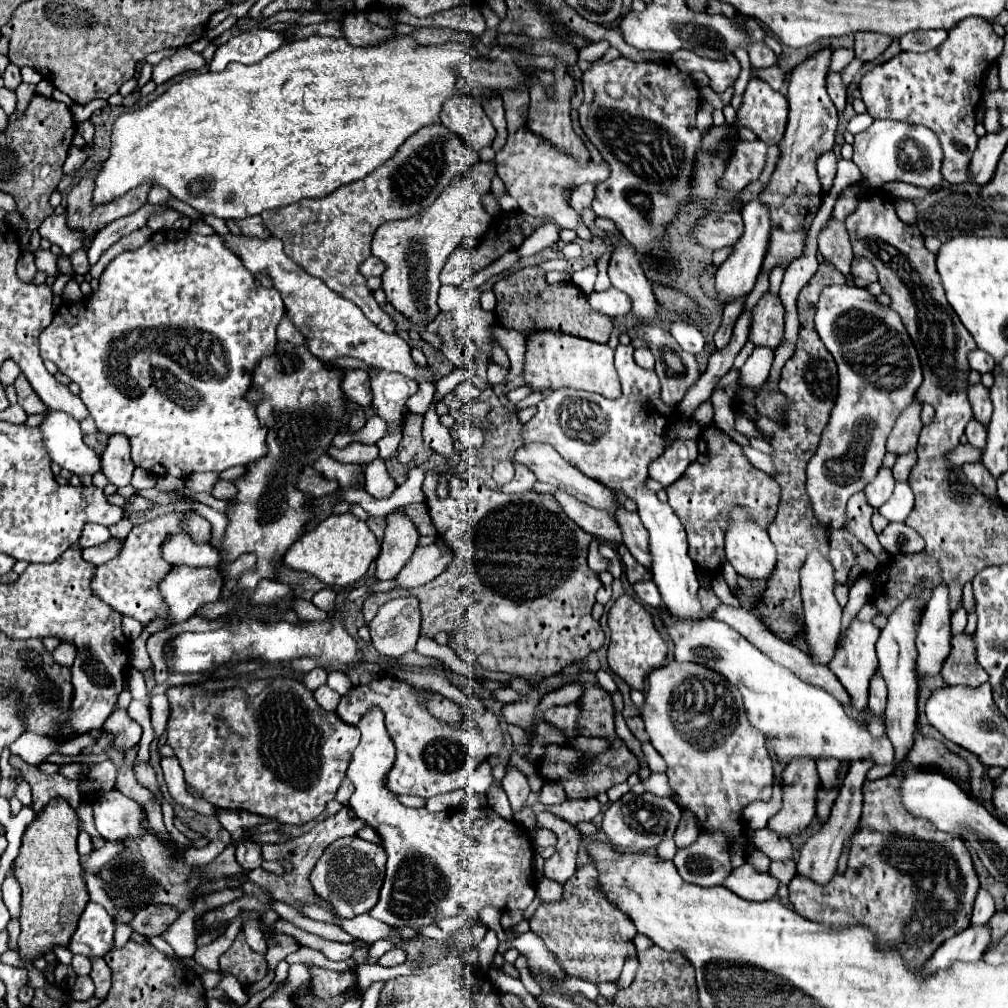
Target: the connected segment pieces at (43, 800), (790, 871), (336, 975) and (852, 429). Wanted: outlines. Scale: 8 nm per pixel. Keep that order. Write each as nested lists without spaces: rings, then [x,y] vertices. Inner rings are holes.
[[[17,755],[11,757],[11,765],[31,785],[31,791],[33,791],[33,805],[31,807],[35,809],[35,813],[43,811],[45,805],[55,797],[63,797],[75,811],[85,803],[85,797],[79,791],[79,781],[67,779],[61,773],[45,775],[45,773],[41,773],[39,767],[23,763]]]
[[[771,861],[771,869],[769,869],[769,875],[775,877],[779,883],[787,885],[795,875],[797,875],[797,869],[795,869],[795,861]]]
[[[309,967],[309,969],[311,969],[311,985],[315,989],[315,995],[319,997],[331,997],[335,993],[347,991],[355,981],[351,971],[329,971],[319,967]]]
[[[831,285],[823,289],[817,303],[815,329],[839,369],[839,391],[835,409],[831,411],[831,421],[827,423],[827,431],[823,431],[815,457],[811,457],[807,465],[807,495],[813,507],[815,527],[829,537],[833,531],[845,527],[849,497],[863,491],[865,485],[875,479],[875,473],[883,463],[887,435],[899,413],[913,401],[915,391],[923,383],[923,373],[915,345],[899,315],[891,313],[889,307],[881,307],[867,289],[849,285]]]

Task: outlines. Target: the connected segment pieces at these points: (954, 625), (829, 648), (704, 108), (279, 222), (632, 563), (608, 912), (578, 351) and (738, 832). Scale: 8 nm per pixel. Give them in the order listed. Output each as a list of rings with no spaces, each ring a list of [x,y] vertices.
[[[963,601],[959,603],[959,607],[951,617],[951,636],[961,633],[967,624],[967,613],[963,606]]]
[[[815,553],[811,557],[807,557],[803,569],[801,569],[801,599],[803,599],[803,611],[805,611],[805,633],[807,633],[807,641],[811,645],[811,657],[815,657],[815,661],[823,661],[829,663],[833,653],[835,653],[835,645],[841,633],[841,605],[835,599],[835,569],[831,565],[831,561],[823,555],[823,553]]]
[[[701,105],[699,111],[697,111],[697,129],[699,129],[701,133],[705,133],[705,131],[713,125],[713,121],[711,121],[711,111],[713,111],[711,105]]]
[[[443,123],[427,125],[413,133],[389,161],[367,177],[341,185],[319,199],[303,199],[295,205],[271,209],[261,213],[261,217],[271,235],[283,241],[287,257],[309,275],[319,277],[329,289],[353,301],[379,329],[395,333],[395,321],[377,305],[373,291],[367,287],[367,279],[359,273],[359,265],[371,255],[371,237],[383,221],[411,217],[411,213],[425,209],[449,185],[455,173],[467,173],[477,161],[479,155],[455,131]]]
[[[619,545],[619,547],[617,547],[617,553],[619,553],[619,557],[623,559],[625,573],[627,573],[627,579],[631,581],[631,585],[635,585],[635,583],[639,583],[639,581],[647,581],[647,579],[651,579],[649,569],[643,567],[641,563],[637,563],[637,561],[633,559],[633,555],[625,549],[625,545]]]
[[[589,861],[575,871],[575,875],[565,883],[563,899],[559,903],[539,905],[529,919],[529,925],[543,937],[547,949],[563,961],[563,969],[567,969],[569,975],[591,983],[619,979],[625,959],[635,953],[635,945],[631,945],[635,925],[627,913],[607,901],[599,885],[599,867],[595,861]]]
[[[537,331],[527,339],[523,369],[525,383],[539,391],[573,387],[617,399],[621,395],[621,385],[617,371],[613,367],[613,353],[615,351],[609,345],[591,343],[587,339],[565,335],[561,331]]]
[[[669,663],[665,667],[655,669],[649,675],[649,693],[647,703],[641,709],[641,717],[645,721],[647,715],[647,735],[653,747],[667,763],[669,787],[677,797],[677,805],[685,811],[691,811],[697,819],[701,831],[721,831],[727,841],[727,853],[731,857],[733,867],[741,867],[745,863],[745,843],[743,835],[747,825],[743,819],[743,809],[753,801],[769,801],[773,789],[773,759],[767,751],[763,735],[757,729],[747,725],[747,715],[743,707],[743,699],[739,689],[731,685],[725,677],[711,669],[703,669],[701,665],[691,663]]]

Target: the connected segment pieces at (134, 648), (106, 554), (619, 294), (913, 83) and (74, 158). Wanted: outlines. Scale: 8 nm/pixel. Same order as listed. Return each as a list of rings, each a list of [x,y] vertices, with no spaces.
[[[143,637],[131,641],[129,661],[131,661],[131,667],[135,667],[135,669],[139,669],[139,671],[151,671],[151,669],[153,669],[153,663],[151,663],[149,653],[147,653],[147,649],[145,649]]]
[[[111,537],[109,541],[105,541],[105,543],[101,543],[101,545],[83,549],[83,559],[87,559],[87,561],[93,563],[93,565],[103,565],[103,563],[111,561],[113,557],[117,557],[117,555],[121,553],[123,543],[125,543],[125,539]]]
[[[609,287],[603,293],[591,293],[591,295],[587,295],[587,301],[589,301],[591,309],[595,309],[597,313],[603,313],[603,315],[607,315],[611,319],[627,315],[629,309],[631,309],[629,307],[631,299],[623,291],[619,291],[615,287]]]
[[[967,17],[963,25],[949,29],[949,37],[937,49],[927,53],[899,53],[867,71],[859,83],[861,99],[873,119],[895,119],[929,127],[943,147],[941,175],[951,185],[965,183],[969,161],[979,143],[971,91],[1001,51],[1003,39],[995,35],[991,25],[981,17]]]
[[[71,147],[71,149],[69,149],[69,155],[67,155],[67,159],[65,159],[63,171],[65,171],[65,173],[71,173],[71,171],[79,169],[83,163],[85,163],[85,153],[83,153],[81,149],[77,149],[77,147]]]

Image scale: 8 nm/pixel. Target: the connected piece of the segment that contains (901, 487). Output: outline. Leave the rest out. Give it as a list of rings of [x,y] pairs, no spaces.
[[[897,481],[893,495],[879,507],[879,513],[891,523],[903,523],[913,509],[913,493],[907,481]]]

